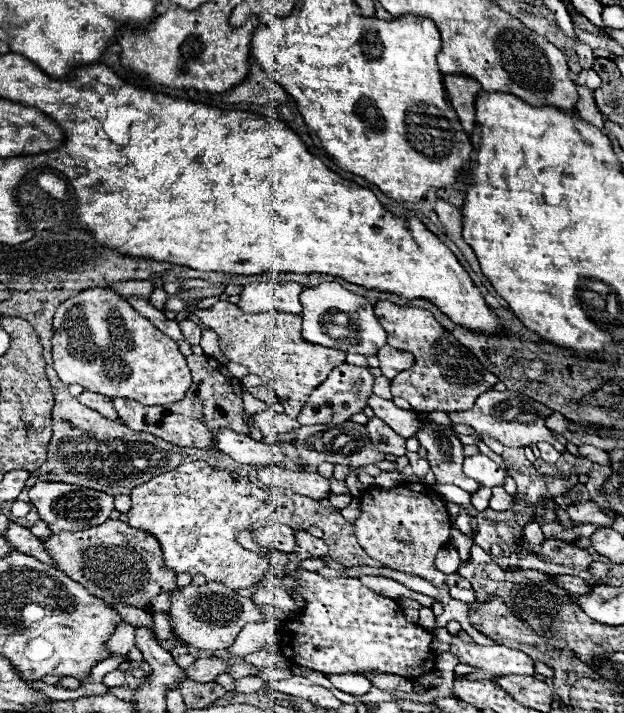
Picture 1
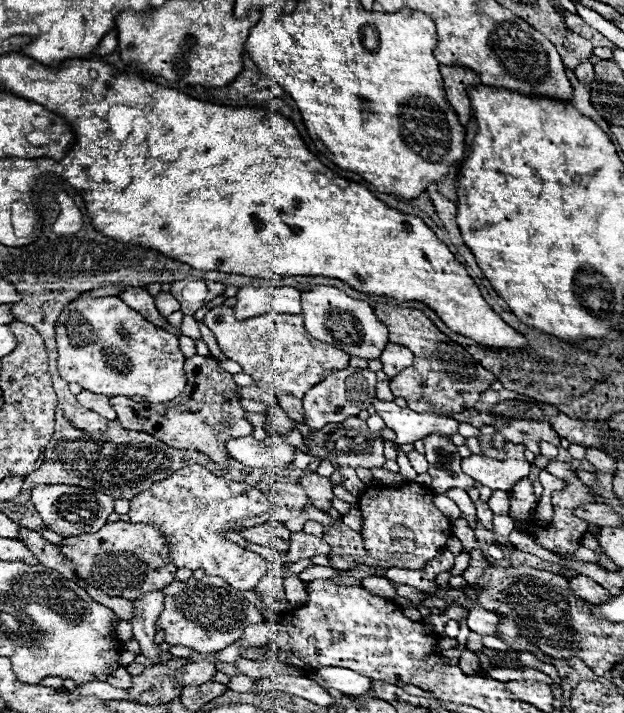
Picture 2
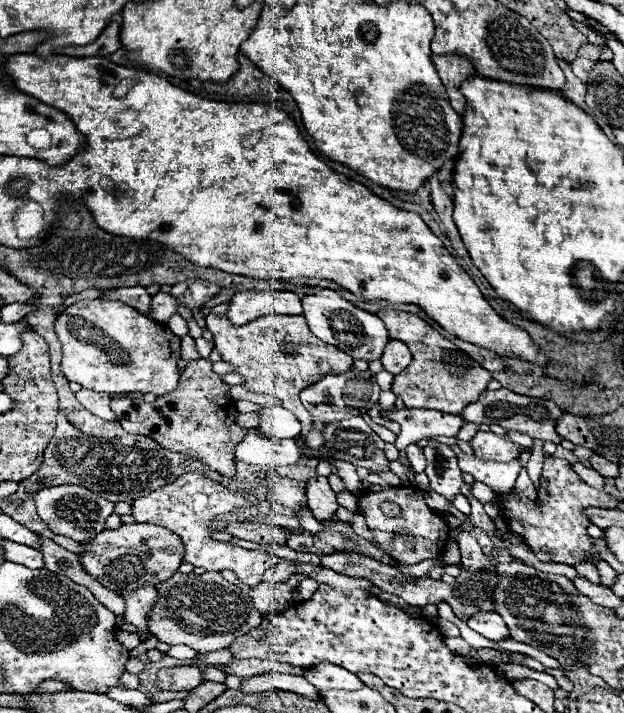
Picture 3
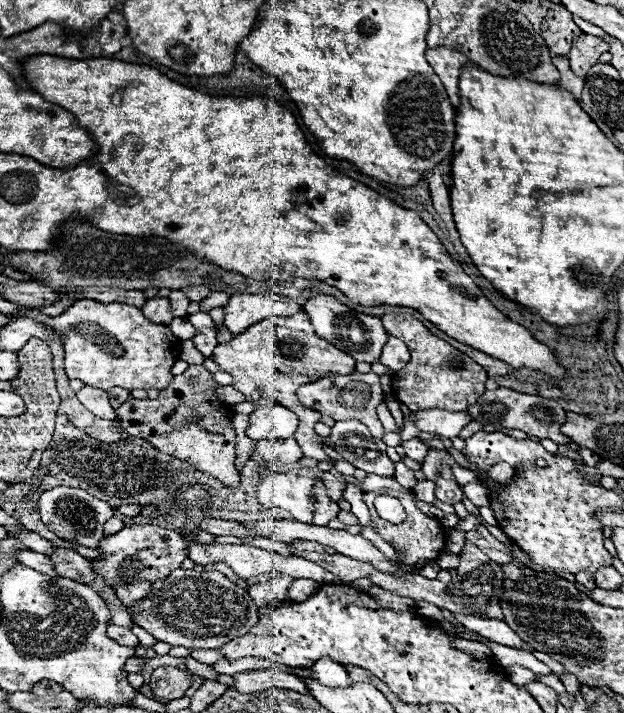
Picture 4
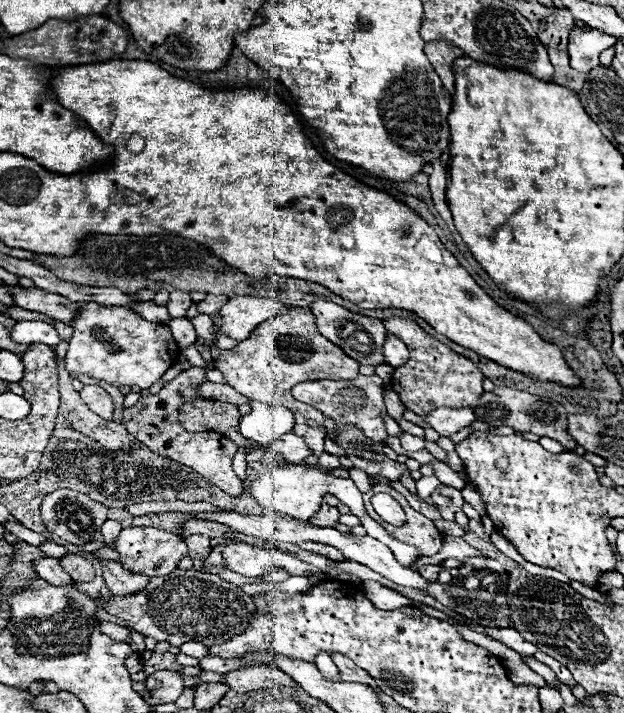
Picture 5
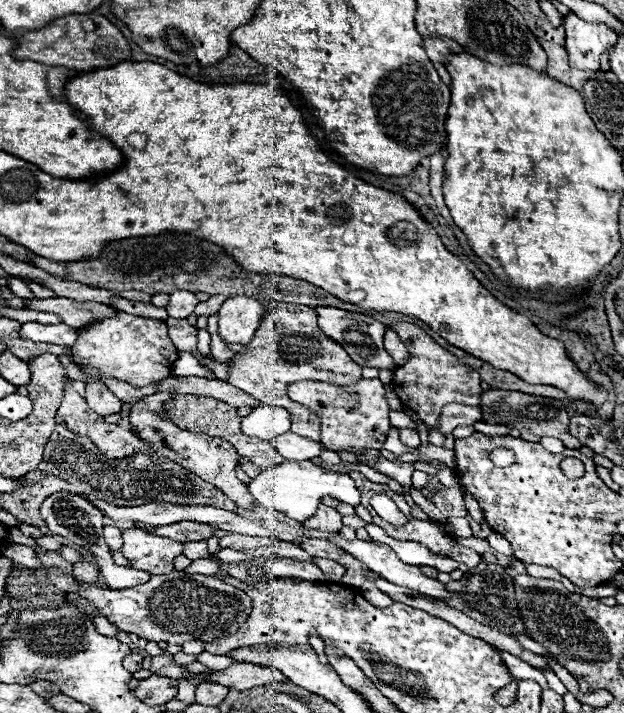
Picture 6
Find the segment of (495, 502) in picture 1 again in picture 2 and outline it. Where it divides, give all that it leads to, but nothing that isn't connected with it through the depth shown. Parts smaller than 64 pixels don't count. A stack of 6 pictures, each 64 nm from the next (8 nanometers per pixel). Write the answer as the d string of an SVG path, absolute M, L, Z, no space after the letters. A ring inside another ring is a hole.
M494 492L492 494L492 498L488 500L488 506L490 506L490 510L494 512L494 514L508 514L508 510L510 510L510 496L508 496L508 492Z

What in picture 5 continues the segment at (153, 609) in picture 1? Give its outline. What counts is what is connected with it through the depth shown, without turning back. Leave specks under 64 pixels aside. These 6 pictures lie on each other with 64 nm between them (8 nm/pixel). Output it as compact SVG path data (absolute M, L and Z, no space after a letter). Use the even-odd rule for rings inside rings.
M100 560L100 564L102 564L102 576L104 576L112 594L118 594L118 596L134 594L134 592L142 590L144 584L148 584L148 576L128 572L118 562Z

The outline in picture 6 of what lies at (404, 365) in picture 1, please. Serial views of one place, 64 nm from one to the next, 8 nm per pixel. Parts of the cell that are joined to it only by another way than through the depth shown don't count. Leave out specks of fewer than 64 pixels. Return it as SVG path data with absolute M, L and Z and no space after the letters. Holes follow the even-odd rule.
M390 328L386 330L386 336L384 336L384 346L386 346L386 350L388 350L388 354L394 358L394 362L398 364L398 366L404 366L406 362L408 362L408 350L406 350L406 346L404 346L404 342L396 336L396 332L392 332Z

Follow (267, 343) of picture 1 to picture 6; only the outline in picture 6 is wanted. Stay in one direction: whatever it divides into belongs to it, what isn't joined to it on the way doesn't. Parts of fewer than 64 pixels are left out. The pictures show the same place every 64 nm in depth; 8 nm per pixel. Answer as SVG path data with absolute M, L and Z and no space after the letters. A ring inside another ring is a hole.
M272 302L266 318L260 322L254 340L248 344L248 350L236 354L236 358L228 364L230 378L228 382L264 404L282 406L292 414L292 432L308 436L320 442L320 424L316 416L304 408L302 404L292 402L286 396L288 384L296 380L324 380L330 384L356 384L362 378L362 368L344 352L340 344L336 344L330 336L320 332L316 322L316 310L310 306Z

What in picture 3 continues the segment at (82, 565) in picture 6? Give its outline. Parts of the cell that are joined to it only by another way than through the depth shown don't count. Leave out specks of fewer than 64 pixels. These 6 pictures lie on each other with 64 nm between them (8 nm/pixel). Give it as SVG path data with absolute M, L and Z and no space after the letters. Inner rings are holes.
M42 538L40 552L44 554L44 562L46 562L48 570L54 570L56 574L64 574L66 578L80 582L82 586L86 586L90 590L94 590L98 586L98 580L88 576L88 572L84 572L84 566L80 564L80 558L74 552L54 544L48 538Z

